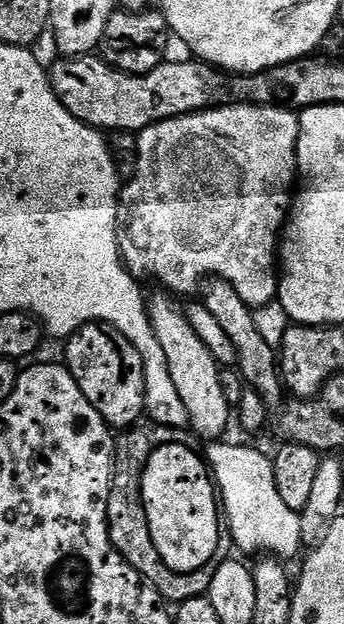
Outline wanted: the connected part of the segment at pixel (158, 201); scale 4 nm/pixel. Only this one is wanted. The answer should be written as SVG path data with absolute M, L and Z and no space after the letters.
M233 104L220 106L205 112L192 112L185 116L175 116L172 120L163 120L159 124L151 124L138 133L139 161L135 164L135 173L131 181L122 185L119 193L119 209L117 210L117 242L119 253L128 272L136 278L143 275L152 276L164 284L166 291L191 292L200 287L208 278L218 278L229 282L233 290L241 296L253 310L265 307L277 296L279 278L277 275L277 253L281 243L281 229L289 219L293 203L293 189L297 184L297 138L299 137L299 117L290 107L275 108L265 104Z

